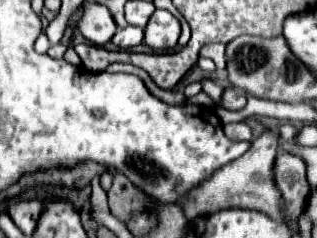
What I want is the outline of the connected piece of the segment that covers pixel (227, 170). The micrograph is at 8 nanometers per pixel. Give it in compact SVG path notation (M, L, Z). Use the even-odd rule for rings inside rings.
M263 130L263 134L251 142L251 148L241 158L219 168L217 174L213 174L209 180L205 180L195 190L191 190L187 194L189 198L181 200L187 220L193 220L207 212L219 212L219 210L231 208L231 206L259 210L263 214L269 214L269 218L279 220L281 218L279 208L283 202L281 202L281 194L273 182L273 162L277 156L277 148L279 148L277 130Z

